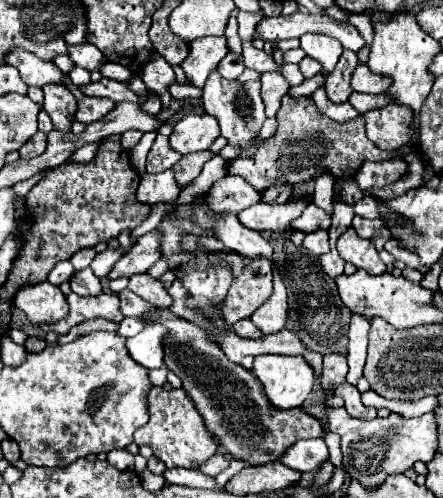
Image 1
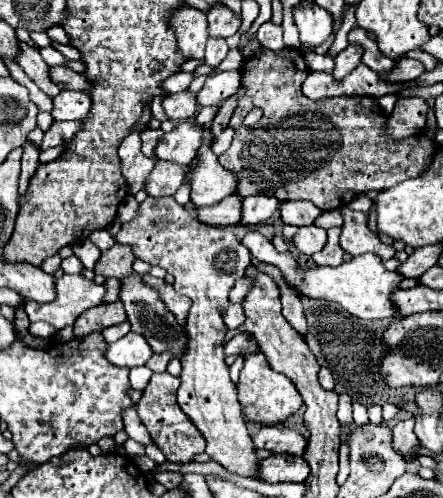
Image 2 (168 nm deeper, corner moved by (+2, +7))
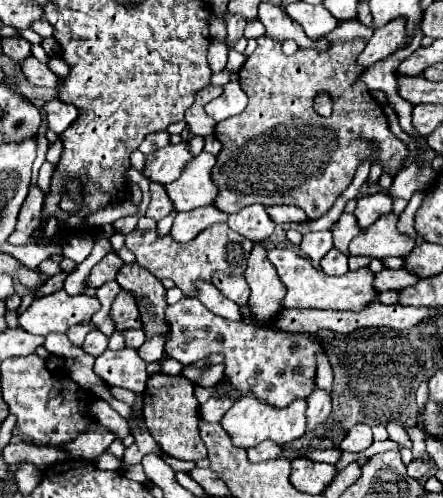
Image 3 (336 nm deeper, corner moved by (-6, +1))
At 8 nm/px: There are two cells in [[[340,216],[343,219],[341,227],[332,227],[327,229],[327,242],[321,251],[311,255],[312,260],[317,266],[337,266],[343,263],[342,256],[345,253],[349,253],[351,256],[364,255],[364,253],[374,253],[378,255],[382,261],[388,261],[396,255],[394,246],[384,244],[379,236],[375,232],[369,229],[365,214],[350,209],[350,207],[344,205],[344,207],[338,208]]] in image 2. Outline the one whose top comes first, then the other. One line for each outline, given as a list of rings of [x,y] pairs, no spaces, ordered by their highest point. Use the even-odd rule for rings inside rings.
[[[344,207],[338,208],[343,219],[339,244],[345,253],[351,256],[374,253],[382,261],[388,261],[396,255],[394,246],[384,244],[375,232],[369,229],[365,214]]]
[[[341,227],[327,229],[327,242],[321,251],[311,255],[317,266],[337,266],[343,263],[344,252],[339,244]]]

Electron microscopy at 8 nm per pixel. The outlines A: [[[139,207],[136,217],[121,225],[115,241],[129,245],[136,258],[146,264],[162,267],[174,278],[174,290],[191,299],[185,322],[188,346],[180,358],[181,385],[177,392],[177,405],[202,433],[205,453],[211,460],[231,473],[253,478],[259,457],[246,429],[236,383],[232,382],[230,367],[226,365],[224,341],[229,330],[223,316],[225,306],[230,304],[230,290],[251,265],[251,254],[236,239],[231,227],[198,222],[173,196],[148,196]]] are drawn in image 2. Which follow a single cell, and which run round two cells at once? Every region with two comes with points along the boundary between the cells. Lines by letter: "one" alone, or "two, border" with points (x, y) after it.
A: one

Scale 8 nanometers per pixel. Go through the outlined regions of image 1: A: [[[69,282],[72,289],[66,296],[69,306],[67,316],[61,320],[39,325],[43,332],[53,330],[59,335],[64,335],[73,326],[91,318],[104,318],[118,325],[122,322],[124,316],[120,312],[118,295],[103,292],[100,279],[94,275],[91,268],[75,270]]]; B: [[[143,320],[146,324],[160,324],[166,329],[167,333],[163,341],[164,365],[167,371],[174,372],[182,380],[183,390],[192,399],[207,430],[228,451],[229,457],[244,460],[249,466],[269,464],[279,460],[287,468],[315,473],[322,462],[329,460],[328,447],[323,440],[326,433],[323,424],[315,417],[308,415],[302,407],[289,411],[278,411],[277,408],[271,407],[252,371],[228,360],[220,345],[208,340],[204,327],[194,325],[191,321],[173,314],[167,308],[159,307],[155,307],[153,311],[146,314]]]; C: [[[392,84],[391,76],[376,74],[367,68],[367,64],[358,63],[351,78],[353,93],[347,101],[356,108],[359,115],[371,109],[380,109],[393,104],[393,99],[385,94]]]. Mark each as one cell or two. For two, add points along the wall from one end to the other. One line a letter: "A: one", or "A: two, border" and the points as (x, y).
A: two, border (71, 292), (74, 291), (79, 295), (95, 295), (103, 292)
B: two, border (322, 437), (298, 439), (279, 456), (279, 459)
C: two, border (353, 91), (373, 94), (385, 92)

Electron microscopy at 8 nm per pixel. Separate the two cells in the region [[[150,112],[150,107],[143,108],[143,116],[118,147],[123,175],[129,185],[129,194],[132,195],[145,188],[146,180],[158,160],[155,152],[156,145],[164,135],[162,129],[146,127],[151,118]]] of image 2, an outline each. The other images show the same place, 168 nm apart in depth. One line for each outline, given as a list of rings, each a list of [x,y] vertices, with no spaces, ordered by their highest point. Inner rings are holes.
[[[150,107],[143,108],[143,116],[140,117],[131,132],[127,133],[127,137],[124,137],[122,144],[118,147],[123,175],[129,185],[129,194],[132,195],[145,188],[146,180],[155,166],[155,161],[146,158],[141,150],[140,134],[150,121],[150,112]]]
[[[147,127],[143,128],[142,134],[140,134],[141,138],[141,150],[146,158],[150,158],[150,160],[154,160],[157,162],[158,157],[156,156],[156,145],[158,140],[162,138],[164,135],[164,131],[162,129],[150,129]]]

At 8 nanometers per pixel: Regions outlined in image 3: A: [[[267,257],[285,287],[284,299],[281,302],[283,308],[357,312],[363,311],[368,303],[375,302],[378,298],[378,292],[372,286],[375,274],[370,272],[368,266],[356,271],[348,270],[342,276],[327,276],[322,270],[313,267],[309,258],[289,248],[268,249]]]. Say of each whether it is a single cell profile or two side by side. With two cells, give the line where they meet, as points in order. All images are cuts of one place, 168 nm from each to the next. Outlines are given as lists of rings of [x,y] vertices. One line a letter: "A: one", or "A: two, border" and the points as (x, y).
A: one

